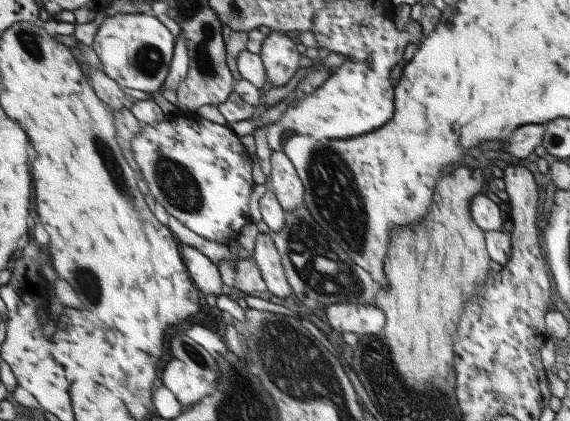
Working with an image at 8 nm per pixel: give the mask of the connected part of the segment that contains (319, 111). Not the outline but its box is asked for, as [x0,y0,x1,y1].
[266,61,394,151]

